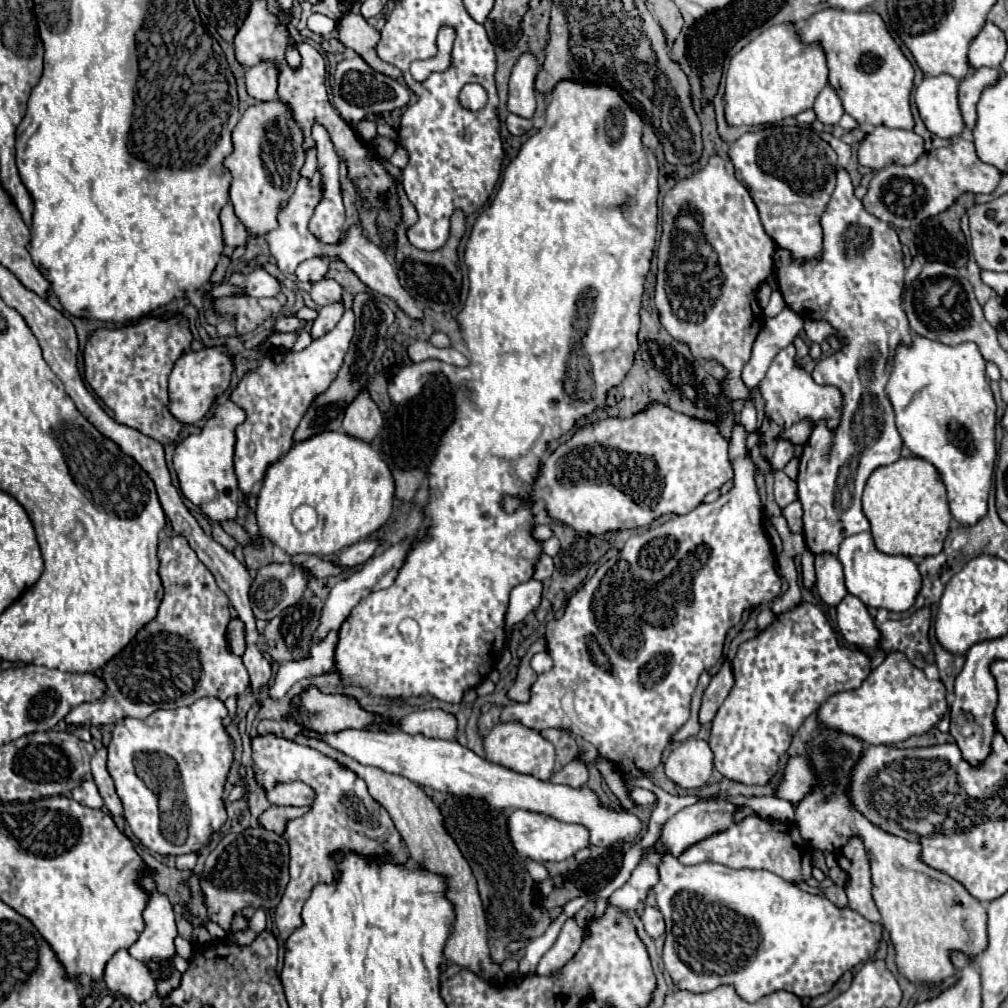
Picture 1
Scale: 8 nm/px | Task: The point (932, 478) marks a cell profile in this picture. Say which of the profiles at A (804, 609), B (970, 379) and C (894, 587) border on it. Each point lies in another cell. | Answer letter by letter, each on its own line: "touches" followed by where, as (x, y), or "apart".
A: apart
B: touches (941, 482)
C: touches (885, 553)

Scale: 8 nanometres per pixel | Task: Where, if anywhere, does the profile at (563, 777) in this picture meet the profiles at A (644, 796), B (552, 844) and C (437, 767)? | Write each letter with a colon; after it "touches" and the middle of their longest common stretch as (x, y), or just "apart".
A: apart
B: apart
C: touches (567, 785)

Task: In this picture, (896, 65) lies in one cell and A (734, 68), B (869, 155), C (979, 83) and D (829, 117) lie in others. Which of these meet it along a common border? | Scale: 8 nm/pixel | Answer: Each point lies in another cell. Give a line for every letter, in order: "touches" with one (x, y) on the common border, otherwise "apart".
A: touches (821, 48)
B: touches (892, 127)
C: apart
D: touches (837, 96)

